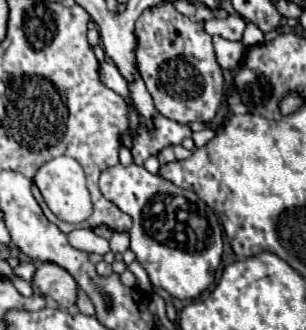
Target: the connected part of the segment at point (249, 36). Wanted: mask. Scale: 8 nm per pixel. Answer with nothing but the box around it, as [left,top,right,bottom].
[242,23,264,47]

